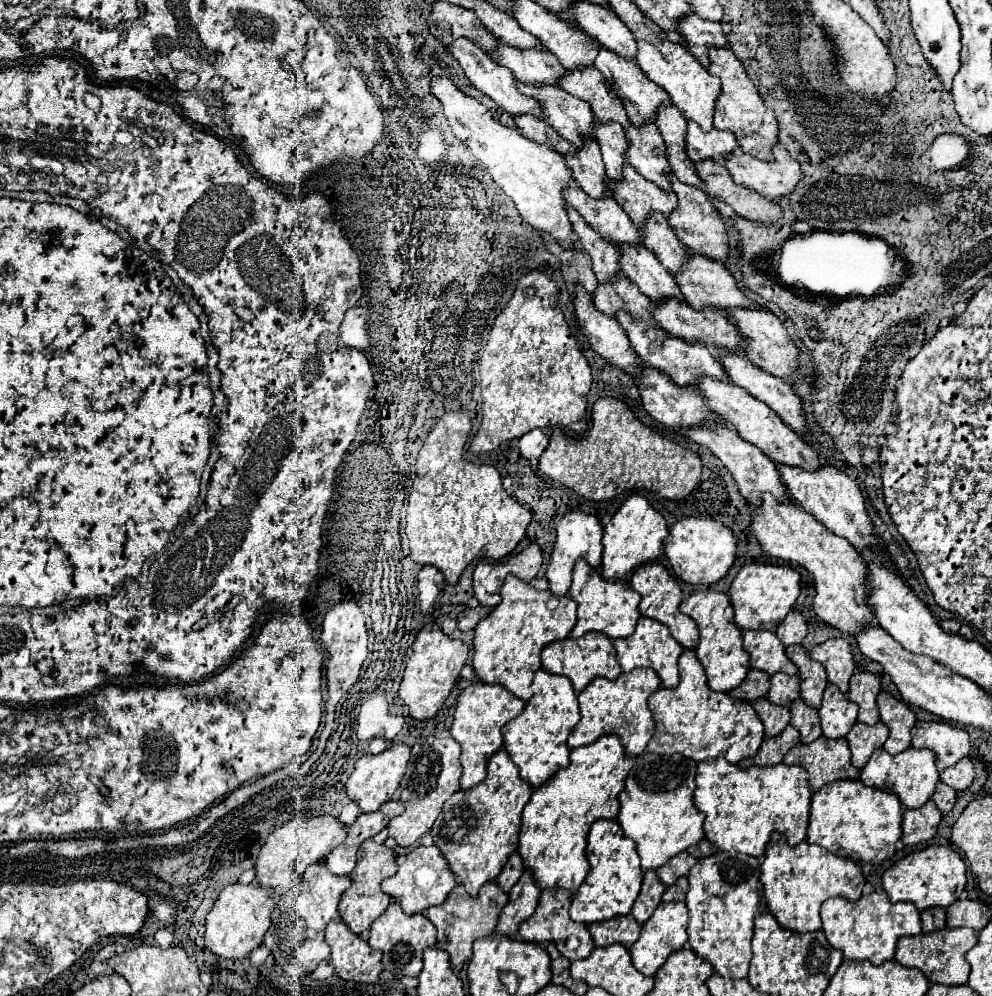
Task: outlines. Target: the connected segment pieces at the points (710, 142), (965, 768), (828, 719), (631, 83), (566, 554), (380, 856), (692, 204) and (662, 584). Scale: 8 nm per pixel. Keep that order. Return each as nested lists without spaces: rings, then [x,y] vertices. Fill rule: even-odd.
[[[693,121],[687,125],[687,155],[691,161],[701,159],[723,159],[729,153],[735,153],[739,147],[735,143],[735,137],[731,131],[701,131],[699,125]]]
[[[965,757],[965,759],[961,759],[955,767],[945,769],[945,771],[941,773],[941,781],[943,781],[945,785],[953,787],[955,791],[965,791],[965,789],[971,785],[973,775],[975,775],[973,763],[971,763],[969,757]]]
[[[827,685],[819,709],[823,737],[841,739],[857,723],[857,705],[853,705],[835,685]]]
[[[599,47],[599,53],[593,61],[593,65],[605,75],[607,83],[611,85],[611,89],[615,91],[615,95],[623,101],[623,107],[631,119],[633,125],[643,125],[645,121],[649,119],[655,119],[655,113],[657,113],[657,107],[663,103],[663,101],[669,101],[669,95],[659,87],[655,85],[653,81],[647,79],[647,75],[629,59],[623,59],[615,53],[611,53],[609,49],[605,47]]]
[[[571,511],[557,523],[557,539],[555,539],[551,561],[547,567],[547,581],[549,581],[551,593],[561,597],[569,591],[571,571],[579,557],[589,561],[591,567],[599,567],[599,563],[601,563],[601,531],[603,531],[603,527],[601,527],[599,519],[593,515],[585,515],[581,511]]]
[[[373,839],[365,841],[361,847],[359,847],[359,853],[357,853],[357,865],[355,869],[349,873],[349,879],[351,879],[351,887],[343,893],[341,897],[341,903],[339,903],[339,915],[341,919],[347,923],[347,927],[361,935],[363,931],[367,931],[371,927],[371,923],[381,917],[385,913],[385,909],[389,907],[391,903],[391,897],[387,897],[383,891],[381,891],[381,881],[395,875],[397,873],[397,861],[395,861],[395,853],[393,849],[389,849],[387,845],[379,845],[375,843]]]
[[[671,175],[671,189],[675,191],[675,195],[679,199],[679,205],[677,205],[677,209],[671,211],[671,215],[667,219],[671,221],[671,227],[675,229],[675,235],[679,235],[679,241],[683,241],[683,245],[687,245],[695,253],[701,253],[709,259],[725,263],[727,257],[729,257],[727,231],[725,231],[721,215],[715,211],[713,201],[703,193],[703,189],[693,187],[693,185],[683,185],[673,175]]]
[[[645,563],[639,569],[635,569],[633,577],[631,577],[631,587],[641,595],[641,605],[639,605],[641,615],[663,623],[669,629],[669,633],[673,635],[673,639],[681,647],[685,647],[685,649],[693,649],[695,647],[695,643],[699,641],[699,629],[697,629],[695,621],[691,621],[691,617],[687,617],[687,615],[683,615],[679,611],[679,603],[681,603],[681,597],[683,597],[681,589],[679,589],[677,581],[669,575],[669,571],[663,565]]]

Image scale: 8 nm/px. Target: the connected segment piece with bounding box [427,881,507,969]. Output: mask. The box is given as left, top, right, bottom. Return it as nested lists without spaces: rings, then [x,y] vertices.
[[[491,881],[491,883],[485,883],[481,887],[481,891],[479,891],[479,895],[475,899],[469,897],[461,885],[457,885],[451,891],[451,895],[445,899],[445,903],[427,909],[427,919],[437,929],[437,947],[451,955],[449,963],[451,963],[453,969],[463,967],[471,959],[471,947],[473,947],[475,939],[493,935],[499,913],[505,907],[505,903],[507,903],[507,893],[503,893],[499,889],[499,885]]]

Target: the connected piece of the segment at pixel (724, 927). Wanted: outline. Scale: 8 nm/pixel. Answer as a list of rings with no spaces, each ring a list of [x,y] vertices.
[[[725,851],[699,859],[689,873],[689,891],[685,901],[689,909],[689,947],[695,955],[709,961],[715,973],[721,977],[747,977],[751,961],[753,919],[767,909],[759,873],[759,859]]]

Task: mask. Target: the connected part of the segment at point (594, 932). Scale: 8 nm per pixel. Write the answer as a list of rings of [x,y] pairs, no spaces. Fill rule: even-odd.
[[[623,915],[623,917],[607,919],[603,923],[591,923],[589,931],[595,947],[607,947],[619,943],[629,949],[639,939],[641,925],[635,921],[633,915]]]

